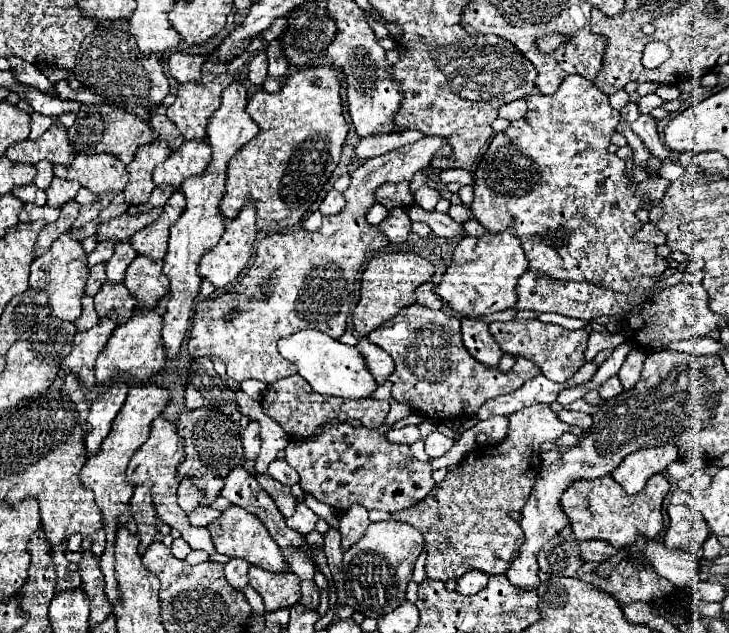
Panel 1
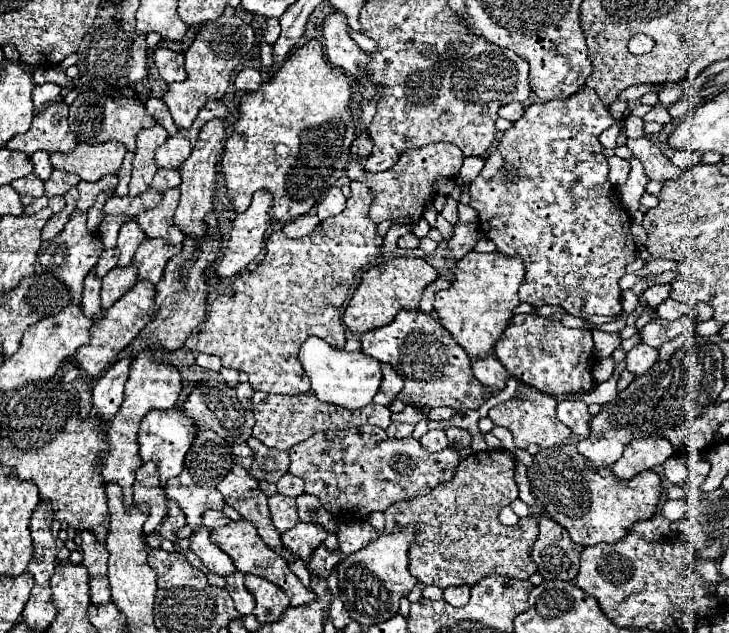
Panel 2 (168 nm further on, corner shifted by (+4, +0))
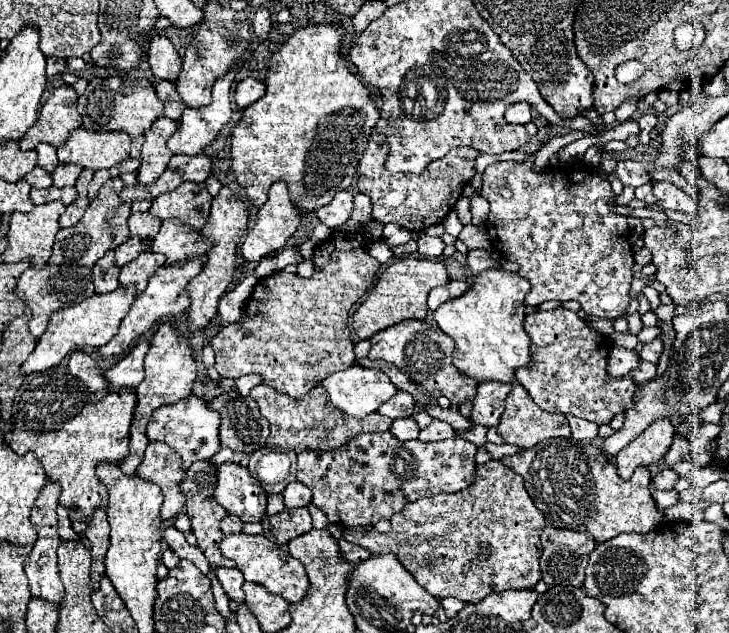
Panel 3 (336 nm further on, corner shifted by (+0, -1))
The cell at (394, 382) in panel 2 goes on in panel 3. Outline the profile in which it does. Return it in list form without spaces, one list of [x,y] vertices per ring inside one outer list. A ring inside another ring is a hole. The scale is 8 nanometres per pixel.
[[[397,392],[387,404],[383,404],[377,412],[395,420],[395,418],[409,418],[415,410],[415,404],[411,400],[411,396],[407,396],[405,392]]]

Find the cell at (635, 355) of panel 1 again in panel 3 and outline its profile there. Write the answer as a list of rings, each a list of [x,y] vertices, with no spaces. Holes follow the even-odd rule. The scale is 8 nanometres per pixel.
[[[655,338],[653,342],[643,344],[643,348],[641,348],[641,358],[643,358],[643,360],[647,360],[647,362],[657,364],[657,360],[659,360],[661,352],[663,352],[663,342],[661,342],[659,338]]]

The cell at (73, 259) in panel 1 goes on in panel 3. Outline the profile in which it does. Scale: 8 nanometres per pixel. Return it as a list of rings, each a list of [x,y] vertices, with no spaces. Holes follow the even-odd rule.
[[[119,176],[109,178],[101,192],[97,194],[97,198],[91,200],[85,216],[79,220],[79,224],[71,226],[71,228],[61,228],[53,246],[53,256],[49,260],[49,264],[77,264],[77,266],[93,266],[107,250],[117,248],[119,244],[127,242],[127,238],[131,238],[129,228],[127,228],[127,218],[131,214],[131,202],[123,202],[119,198],[121,190],[123,190],[123,180]]]

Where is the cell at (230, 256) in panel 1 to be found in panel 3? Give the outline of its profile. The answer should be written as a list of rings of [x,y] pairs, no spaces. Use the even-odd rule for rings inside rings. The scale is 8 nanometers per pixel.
[[[279,180],[279,182],[275,182],[273,186],[271,186],[271,190],[269,190],[269,200],[267,200],[267,204],[263,204],[261,206],[261,210],[259,210],[259,214],[257,214],[257,224],[253,226],[253,230],[249,232],[249,236],[245,238],[245,242],[241,244],[241,254],[243,254],[243,258],[247,260],[247,262],[251,262],[251,260],[261,260],[261,258],[265,258],[265,256],[269,256],[269,254],[273,254],[273,252],[279,252],[281,248],[285,248],[287,246],[287,242],[289,242],[289,238],[293,236],[293,232],[299,228],[299,224],[303,222],[303,212],[299,210],[299,208],[295,208],[293,206],[293,202],[291,202],[291,198],[289,198],[289,188],[287,188],[287,182],[283,182],[283,180]]]

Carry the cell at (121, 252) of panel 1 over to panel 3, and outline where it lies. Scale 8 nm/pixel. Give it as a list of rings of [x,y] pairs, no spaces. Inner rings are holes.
[[[139,212],[129,216],[131,236],[143,236],[145,240],[151,240],[157,236],[159,228],[161,228],[161,220],[149,212]]]

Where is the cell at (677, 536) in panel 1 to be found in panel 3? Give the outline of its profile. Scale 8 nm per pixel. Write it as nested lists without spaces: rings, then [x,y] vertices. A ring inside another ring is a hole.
[[[653,490],[653,500],[657,502],[657,506],[659,506],[661,510],[679,502],[675,490]]]

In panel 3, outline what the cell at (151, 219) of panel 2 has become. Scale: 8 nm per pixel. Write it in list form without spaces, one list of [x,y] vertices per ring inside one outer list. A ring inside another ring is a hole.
[[[183,182],[179,188],[163,192],[159,198],[155,198],[149,212],[161,220],[179,218],[189,222],[195,230],[201,230],[209,218],[211,200],[213,198],[209,196],[205,184]]]

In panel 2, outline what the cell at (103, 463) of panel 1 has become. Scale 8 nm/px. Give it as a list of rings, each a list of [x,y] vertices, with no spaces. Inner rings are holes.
[[[143,351],[133,361],[129,379],[125,383],[125,399],[121,403],[121,409],[117,411],[113,421],[109,423],[107,433],[105,433],[105,441],[107,441],[109,449],[101,451],[101,455],[97,457],[103,483],[105,485],[107,483],[117,483],[123,489],[123,505],[125,505],[125,509],[131,509],[131,505],[133,505],[133,489],[131,487],[133,487],[133,481],[135,481],[135,471],[141,465],[141,459],[137,455],[137,451],[139,451],[137,433],[139,433],[141,419],[151,409],[173,409],[177,405],[179,393],[181,393],[181,375],[173,365],[155,361],[149,351]]]

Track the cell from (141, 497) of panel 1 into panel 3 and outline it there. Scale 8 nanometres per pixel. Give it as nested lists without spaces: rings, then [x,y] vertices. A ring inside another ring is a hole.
[[[149,442],[145,458],[137,466],[137,474],[161,488],[165,496],[161,506],[163,520],[169,520],[183,510],[185,494],[181,492],[179,484],[185,480],[187,470],[181,468],[181,456],[175,454],[173,448],[163,442]]]

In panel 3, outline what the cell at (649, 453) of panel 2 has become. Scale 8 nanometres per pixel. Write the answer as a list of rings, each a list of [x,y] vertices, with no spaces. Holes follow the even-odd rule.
[[[667,418],[655,420],[643,434],[639,434],[627,448],[623,448],[615,456],[619,476],[627,480],[637,466],[655,464],[669,450],[673,442],[673,434],[675,428]]]

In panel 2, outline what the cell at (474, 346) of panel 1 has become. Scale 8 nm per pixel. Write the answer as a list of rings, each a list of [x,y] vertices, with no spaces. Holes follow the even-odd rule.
[[[487,353],[485,357],[473,357],[471,367],[475,377],[489,387],[503,389],[509,379],[509,371],[499,363],[499,359],[493,353]]]

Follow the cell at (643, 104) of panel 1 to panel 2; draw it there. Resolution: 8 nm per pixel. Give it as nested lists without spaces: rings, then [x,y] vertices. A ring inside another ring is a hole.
[[[629,113],[625,117],[625,135],[631,139],[643,137],[643,125],[645,125],[645,121],[641,117],[635,117],[633,113]]]

